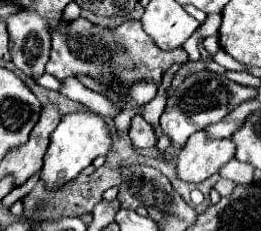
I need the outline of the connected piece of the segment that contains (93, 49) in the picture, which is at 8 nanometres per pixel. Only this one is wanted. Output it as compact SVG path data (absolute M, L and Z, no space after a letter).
M77 18L71 24L59 24L53 32L53 48L51 48L51 62L45 64L45 72L63 80L75 74L87 74L91 78L113 78L117 84L131 86L141 80L153 80L159 84L163 72L171 64L185 64L187 52L183 48L175 48L169 52L161 52L149 36L145 36L141 22L127 20L115 30L93 26L89 20Z

